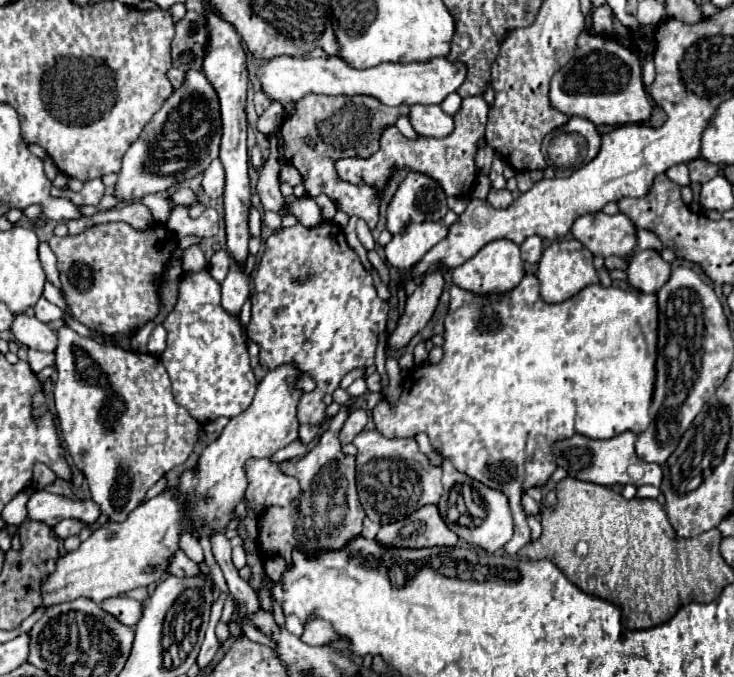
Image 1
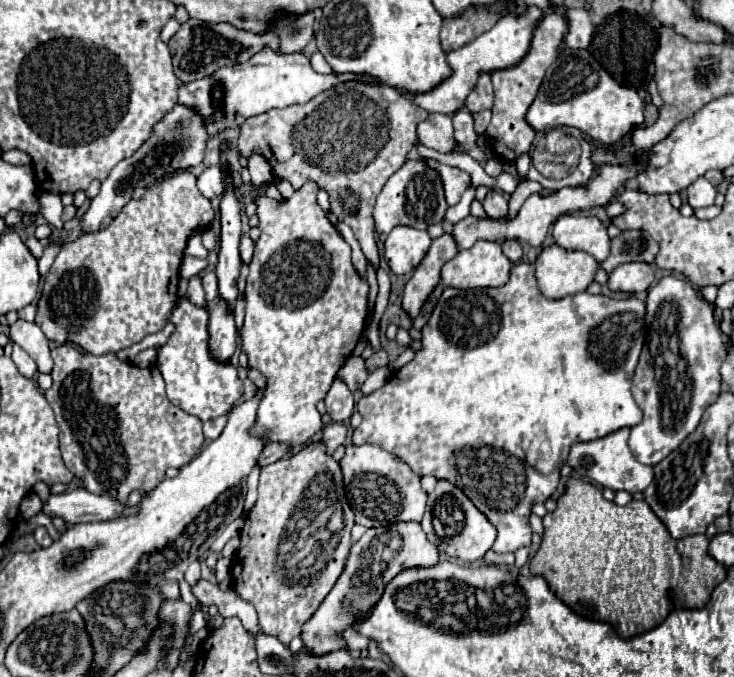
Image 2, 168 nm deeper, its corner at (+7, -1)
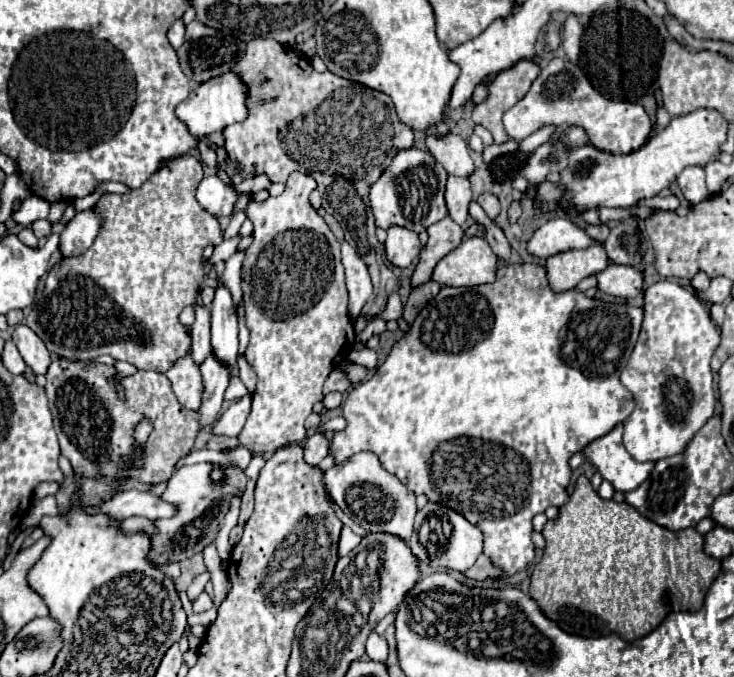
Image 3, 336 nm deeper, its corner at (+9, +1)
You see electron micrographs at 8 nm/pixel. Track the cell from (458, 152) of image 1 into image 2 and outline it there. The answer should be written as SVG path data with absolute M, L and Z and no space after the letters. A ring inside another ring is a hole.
M425 158L427 166L437 170L441 180L443 180L443 190L445 190L445 198L447 198L447 204L453 206L459 202L461 194L471 186L471 178L467 172L459 170L459 168L451 168L451 166L445 166L445 164L439 164L437 160L431 160L431 158Z

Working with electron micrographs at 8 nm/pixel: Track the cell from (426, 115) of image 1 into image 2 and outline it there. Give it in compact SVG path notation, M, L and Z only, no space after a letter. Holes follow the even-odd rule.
M431 112L427 120L417 124L417 138L423 146L435 148L439 152L453 152L457 148L453 138L453 124L447 114Z

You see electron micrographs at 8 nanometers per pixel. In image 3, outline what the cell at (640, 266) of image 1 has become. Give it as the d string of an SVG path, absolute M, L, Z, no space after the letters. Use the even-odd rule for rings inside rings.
M609 264L597 274L597 288L615 298L635 298L643 290L643 274L631 266Z

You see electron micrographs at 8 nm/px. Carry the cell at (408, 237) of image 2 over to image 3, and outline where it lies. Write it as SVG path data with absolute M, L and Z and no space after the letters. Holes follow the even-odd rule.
M391 226L387 230L385 250L387 250L385 252L387 260L393 266L407 268L419 256L421 242L419 242L419 236L413 230L407 230L407 228L401 228L401 226Z

